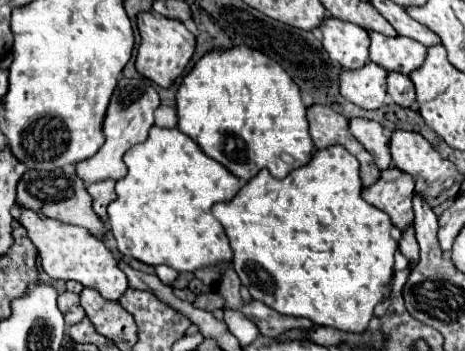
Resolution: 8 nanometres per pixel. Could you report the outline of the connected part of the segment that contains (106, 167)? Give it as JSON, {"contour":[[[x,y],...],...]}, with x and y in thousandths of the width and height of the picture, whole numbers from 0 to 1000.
{"contour":[[[256,225],[226,339],[222,339],[222,385],[226,385],[226,407],[222,419],[187,459],[174,459],[161,470],[161,493],[170,510],[178,510],[183,521],[209,521],[209,516],[226,516],[226,510],[260,510],[265,499],[273,499],[273,476],[265,464],[265,442],[273,425],[282,425],[295,407],[308,407],[320,385],[320,368],[329,362],[329,322],[342,305],[342,271],[329,254],[329,242],[312,225]]]}

